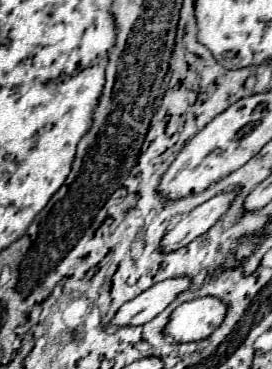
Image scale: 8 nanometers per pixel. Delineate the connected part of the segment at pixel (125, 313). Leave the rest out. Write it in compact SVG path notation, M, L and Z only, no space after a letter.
M177 276L177 278L163 280L159 284L153 284L149 290L145 290L131 302L123 304L111 324L113 326L145 324L145 322L153 320L159 312L163 312L167 308L167 304L171 304L181 292L191 290L191 286L193 286L191 276Z

